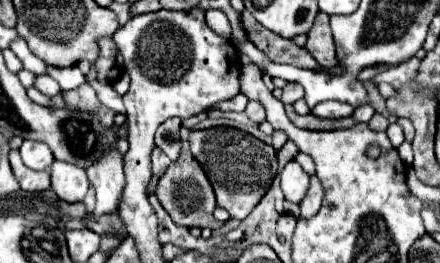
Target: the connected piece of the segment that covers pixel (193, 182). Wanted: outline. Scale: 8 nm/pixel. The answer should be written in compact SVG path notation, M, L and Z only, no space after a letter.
M184 126L180 129L180 138L182 138L182 154L176 162L170 164L168 172L164 174L164 178L158 181L158 188L156 188L156 196L160 200L160 204L164 206L164 210L172 216L174 224L178 226L198 226L198 228L210 228L210 230L218 230L222 228L226 222L218 222L212 216L212 210L216 206L216 202L210 202L210 182L204 174L204 170L200 168L200 164L194 160L194 156L190 151L190 144L188 141L190 130Z

